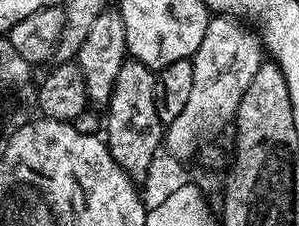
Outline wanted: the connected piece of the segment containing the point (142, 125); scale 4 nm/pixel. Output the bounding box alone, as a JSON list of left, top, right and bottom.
[105,58,166,183]

